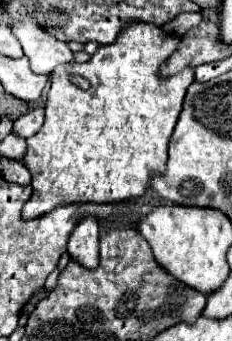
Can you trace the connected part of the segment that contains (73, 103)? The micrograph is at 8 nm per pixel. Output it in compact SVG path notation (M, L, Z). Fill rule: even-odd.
M132 20L120 30L114 44L100 46L88 62L54 68L44 126L32 138L28 138L28 150L22 158L22 164L28 166L28 170L32 172L34 188L32 198L22 208L22 218L38 218L62 204L110 204L138 198L148 190L150 172L164 172L168 140L182 110L184 94L194 82L194 70L182 70L182 74L174 74L172 78L160 74L162 62L170 58L170 54L178 48L180 40L182 36L166 32L164 26ZM70 74L86 78L90 82L90 88L82 90L80 86L74 86L74 82L70 82Z

